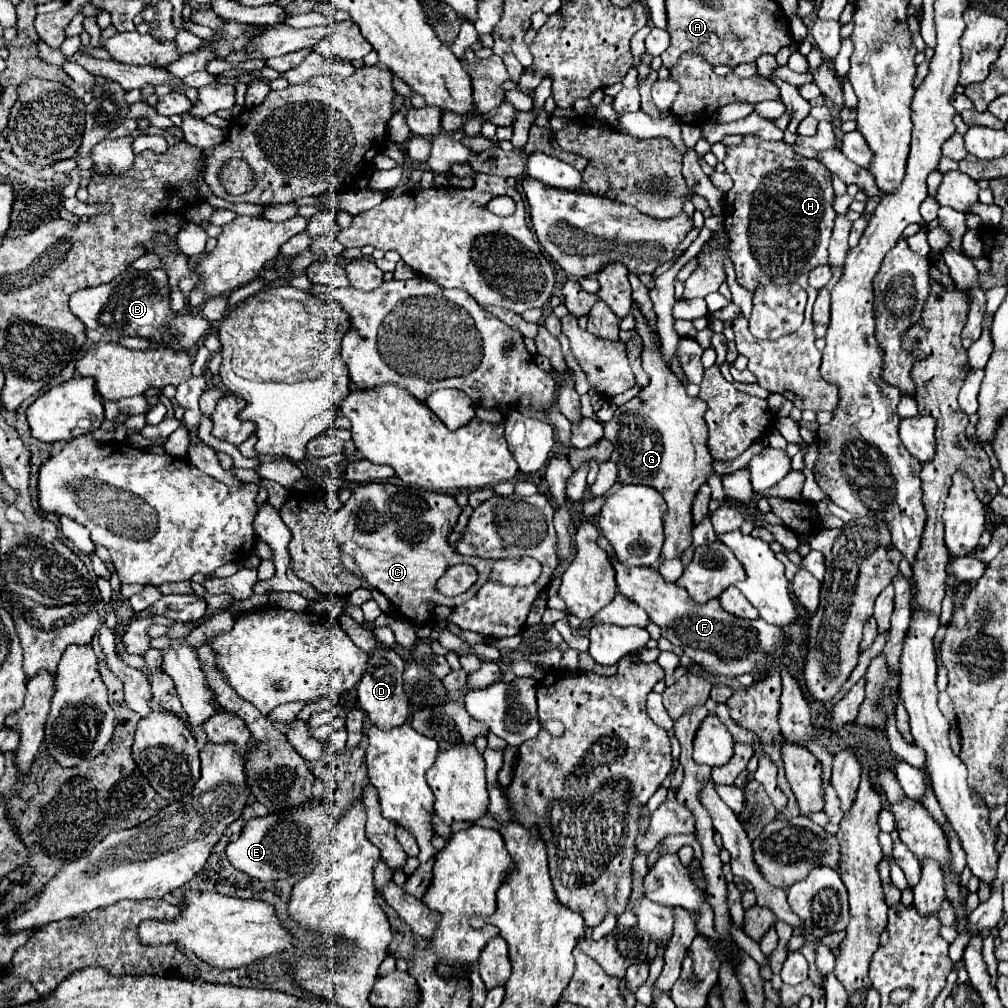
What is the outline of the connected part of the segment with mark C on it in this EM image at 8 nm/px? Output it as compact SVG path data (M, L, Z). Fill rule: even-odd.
M369 482L351 488L351 498L337 512L329 510L323 502L313 502L309 492L295 492L291 496L303 496L303 546L299 546L299 550L307 550L307 574L299 574L299 570L295 570L295 574L324 595L349 596L361 586L361 580L348 569L347 563L357 564L367 584L383 592L391 600L393 610L405 620L411 620L413 626L421 626L431 618L427 602L455 608L473 598L483 582L493 580L499 584L527 586L541 574L541 568L533 558L479 560L455 554L447 536L451 534L461 508L455 504L453 496L447 494L427 494L425 490L399 484ZM461 562L477 568L477 584L455 598L439 594L435 584L441 574L435 572L435 564L453 566Z

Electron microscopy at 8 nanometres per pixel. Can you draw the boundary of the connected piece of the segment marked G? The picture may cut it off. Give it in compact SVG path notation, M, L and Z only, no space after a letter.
M633 306L637 332L641 334L647 350L643 352L643 370L649 374L651 382L639 396L619 406L609 422L603 424L605 438L615 446L611 460L617 462L619 480L623 484L647 484L653 486L665 500L667 512L663 516L665 544L661 560L679 558L685 548L693 544L691 540L691 502L695 490L713 474L711 454L705 444L707 424L703 422L705 402L701 398L691 398L671 370L663 364L661 350L655 348L655 334L647 326L643 314Z

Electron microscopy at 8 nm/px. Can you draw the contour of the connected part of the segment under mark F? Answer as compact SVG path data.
M617 558L611 560L613 568L615 568L615 574L617 574L617 590L619 594L623 594L625 598L629 598L631 602L635 602L637 606L641 606L649 620L653 624L657 624L661 628L661 636L667 638L673 646L679 646L683 648L683 652L697 664L705 666L709 672L713 674L723 674L723 676L739 676L739 674L753 674L755 678L763 674L763 670L769 666L769 664L775 664L775 648L783 646L783 632L779 626L771 626L767 622L763 622L761 618L757 620L743 620L743 618L735 618L733 614L727 614L721 606L719 606L719 600L709 600L705 604L697 604L689 594L687 590L683 590L681 586L673 584L673 582L665 582L663 576L653 570L653 568L647 568L647 566L625 566L623 562L619 562Z

